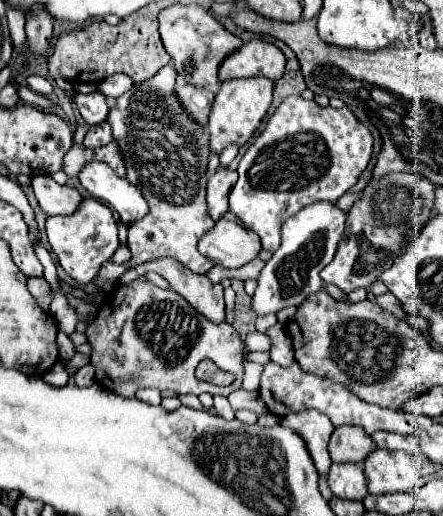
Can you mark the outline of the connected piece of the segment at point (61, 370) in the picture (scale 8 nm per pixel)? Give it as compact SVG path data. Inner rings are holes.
M57 362L43 375L43 379L55 387L63 387L69 381L69 373L65 366Z

